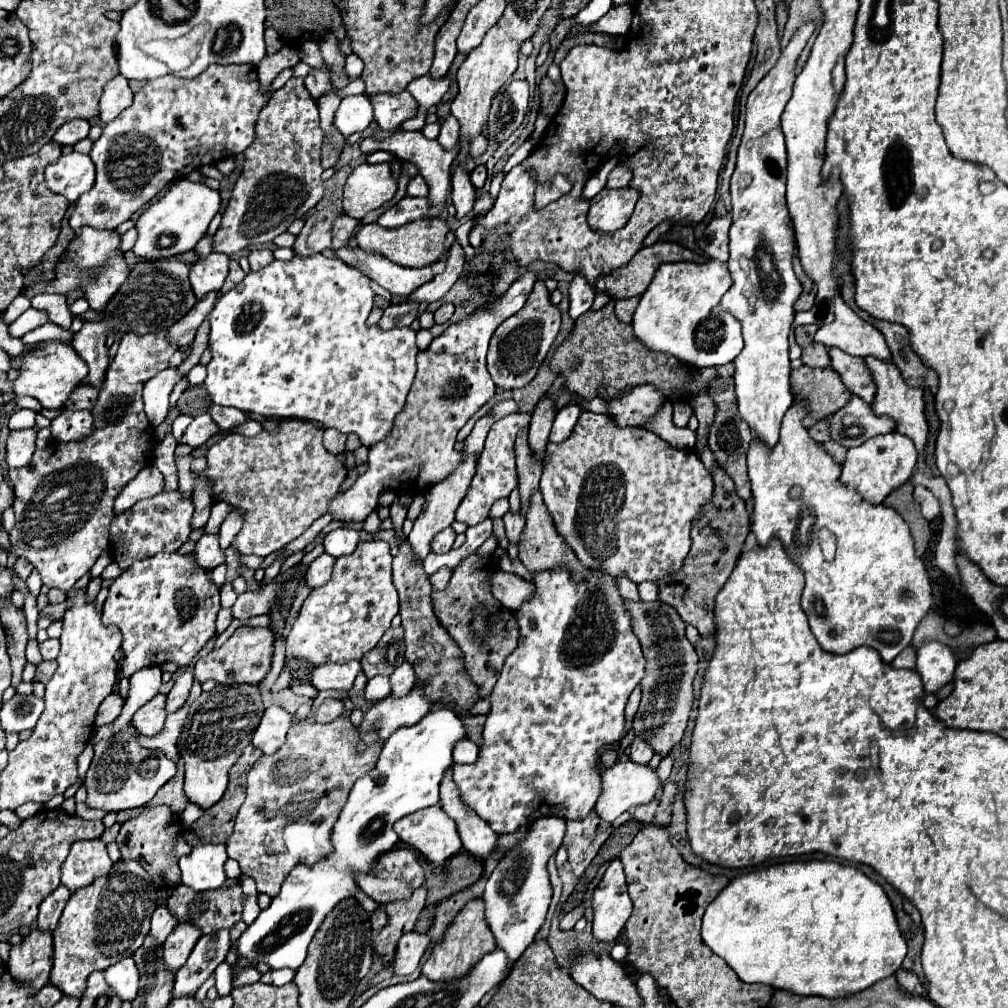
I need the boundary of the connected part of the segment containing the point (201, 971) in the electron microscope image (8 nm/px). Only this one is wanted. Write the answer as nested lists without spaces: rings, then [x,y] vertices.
[[[226,928],[200,936],[190,958],[176,976],[172,998],[194,996],[196,990],[214,974],[214,968],[226,958],[228,946],[230,946],[230,934]]]

